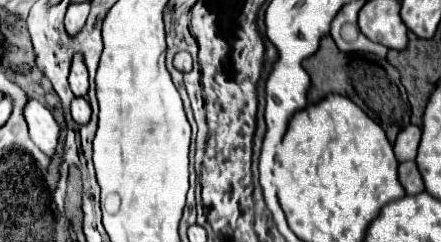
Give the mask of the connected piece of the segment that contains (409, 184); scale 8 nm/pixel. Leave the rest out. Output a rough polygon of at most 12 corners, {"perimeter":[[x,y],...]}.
{"perimeter":[[402,162],[398,178],[408,196],[424,190],[416,162]]}

